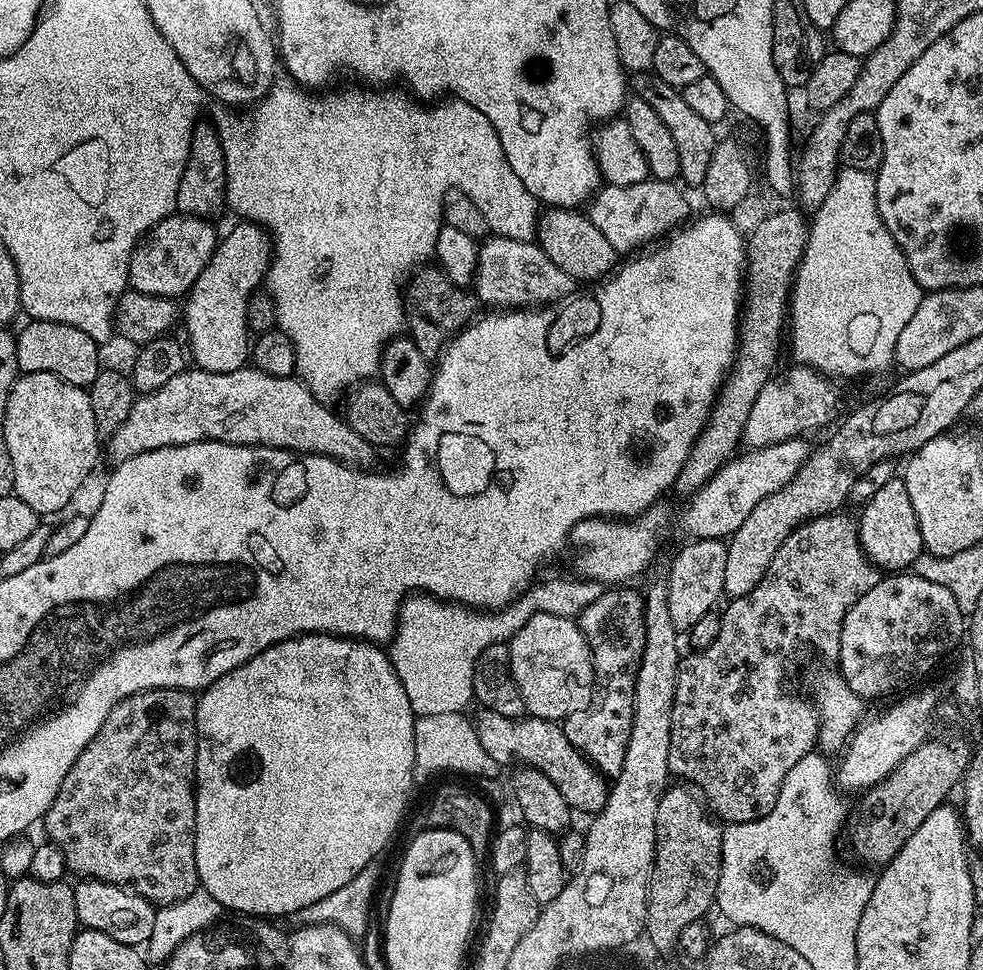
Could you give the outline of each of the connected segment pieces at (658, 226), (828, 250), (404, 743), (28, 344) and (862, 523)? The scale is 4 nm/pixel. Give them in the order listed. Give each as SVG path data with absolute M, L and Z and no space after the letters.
M651 178L634 186L604 184L587 205L586 215L590 222L594 222L594 226L598 226L598 230L602 230L606 242L614 246L616 253L632 254L667 237L689 219L688 200L676 186L670 180Z
M841 167L830 194L826 196L826 202L822 202L822 206L815 209L814 215L811 217L808 229L808 245L804 251L804 256L800 260L800 268L796 271L796 278L792 286L790 340L792 336L792 352L800 359L797 361L801 365L815 368L816 371L829 378L837 378L836 376L868 376L871 372L882 371L888 363L891 365L895 361L898 334L902 334L906 322L910 322L910 318L914 318L914 310L918 310L918 306L925 295L925 289L920 288L918 282L910 274L910 266L906 262L898 242L894 242L890 230L886 230L886 226L878 214L876 209L875 175L866 170Z
M307 632L305 636L295 636L289 640L278 642L262 654L250 658L242 666L230 670L218 682L214 682L209 688L203 689L199 693L196 702L196 782L194 791L196 794L196 869L200 879L199 887L204 888L221 903L224 910L229 913L245 912L248 918L276 918L272 916L284 916L290 918L295 911L302 910L303 907L312 906L332 894L336 890L342 890L358 870L362 870L367 864L373 863L376 855L387 846L392 840L392 835L396 832L396 827L400 824L400 819L404 816L404 811L408 808L408 795L412 792L412 776L416 772L416 713L410 710L410 702L406 698L406 690L402 690L402 682L392 665L392 657L383 647L377 644L369 644L366 640L349 640L347 636L327 636L321 632Z
M32 320L28 322L16 336L18 346L18 366L21 373L45 372L54 374L74 386L87 389L98 378L102 361L97 341L90 338L90 334L82 334L74 326L66 326L62 322L49 320Z
M894 478L881 486L868 503L863 505L861 516L858 516L860 545L867 554L868 561L877 569L888 574L900 574L915 562L924 552L922 530L918 530L918 514L910 502L910 493L906 491L903 479Z

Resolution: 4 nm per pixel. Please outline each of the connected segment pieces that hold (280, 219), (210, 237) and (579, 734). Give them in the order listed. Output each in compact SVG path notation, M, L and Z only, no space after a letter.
M295 82L288 84L273 83L272 89L261 100L251 105L245 116L235 116L235 111L224 110L218 119L220 141L224 147L226 162L226 204L237 212L237 217L263 226L272 238L272 264L268 267L266 291L272 295L276 307L276 328L290 338L296 355L295 375L303 380L318 399L332 402L341 392L347 393L361 382L368 382L379 373L380 355L384 345L397 339L405 331L404 323L404 289L410 274L433 259L438 234L445 227L444 201L449 192L455 190L466 194L482 210L489 229L502 230L502 235L510 239L531 241L536 234L536 222L542 211L541 205L522 186L522 178L510 170L502 142L490 126L490 118L482 110L474 110L466 101L459 98L444 98L431 106L417 102L411 95L403 96L396 90L365 90L348 88L345 92L332 92L329 96L320 97L305 90Z
M179 214L167 216L156 224L132 251L128 263L129 287L138 293L168 299L187 295L216 249L218 232L211 224L205 217Z
M612 586L601 591L598 602L592 602L578 618L586 642L592 651L594 684L592 700L586 707L574 710L567 716L562 727L568 741L584 755L585 760L605 778L614 778L622 770L626 758L626 746L630 742L630 730L634 722L634 686L638 666L642 662L642 650L646 646L646 622L644 621L644 598L632 586Z

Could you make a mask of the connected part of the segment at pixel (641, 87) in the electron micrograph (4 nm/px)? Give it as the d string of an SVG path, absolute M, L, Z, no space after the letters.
M651 70L635 73L631 77L630 88L631 91L632 88L636 91L633 92L635 99L647 102L650 110L654 110L654 114L658 114L662 122L666 122L666 130L670 130L670 135L674 138L674 146L678 150L679 179L700 186L706 178L706 170L709 169L710 158L718 141L717 129L686 103L681 89L670 86L670 82L662 82L662 78L658 78Z

